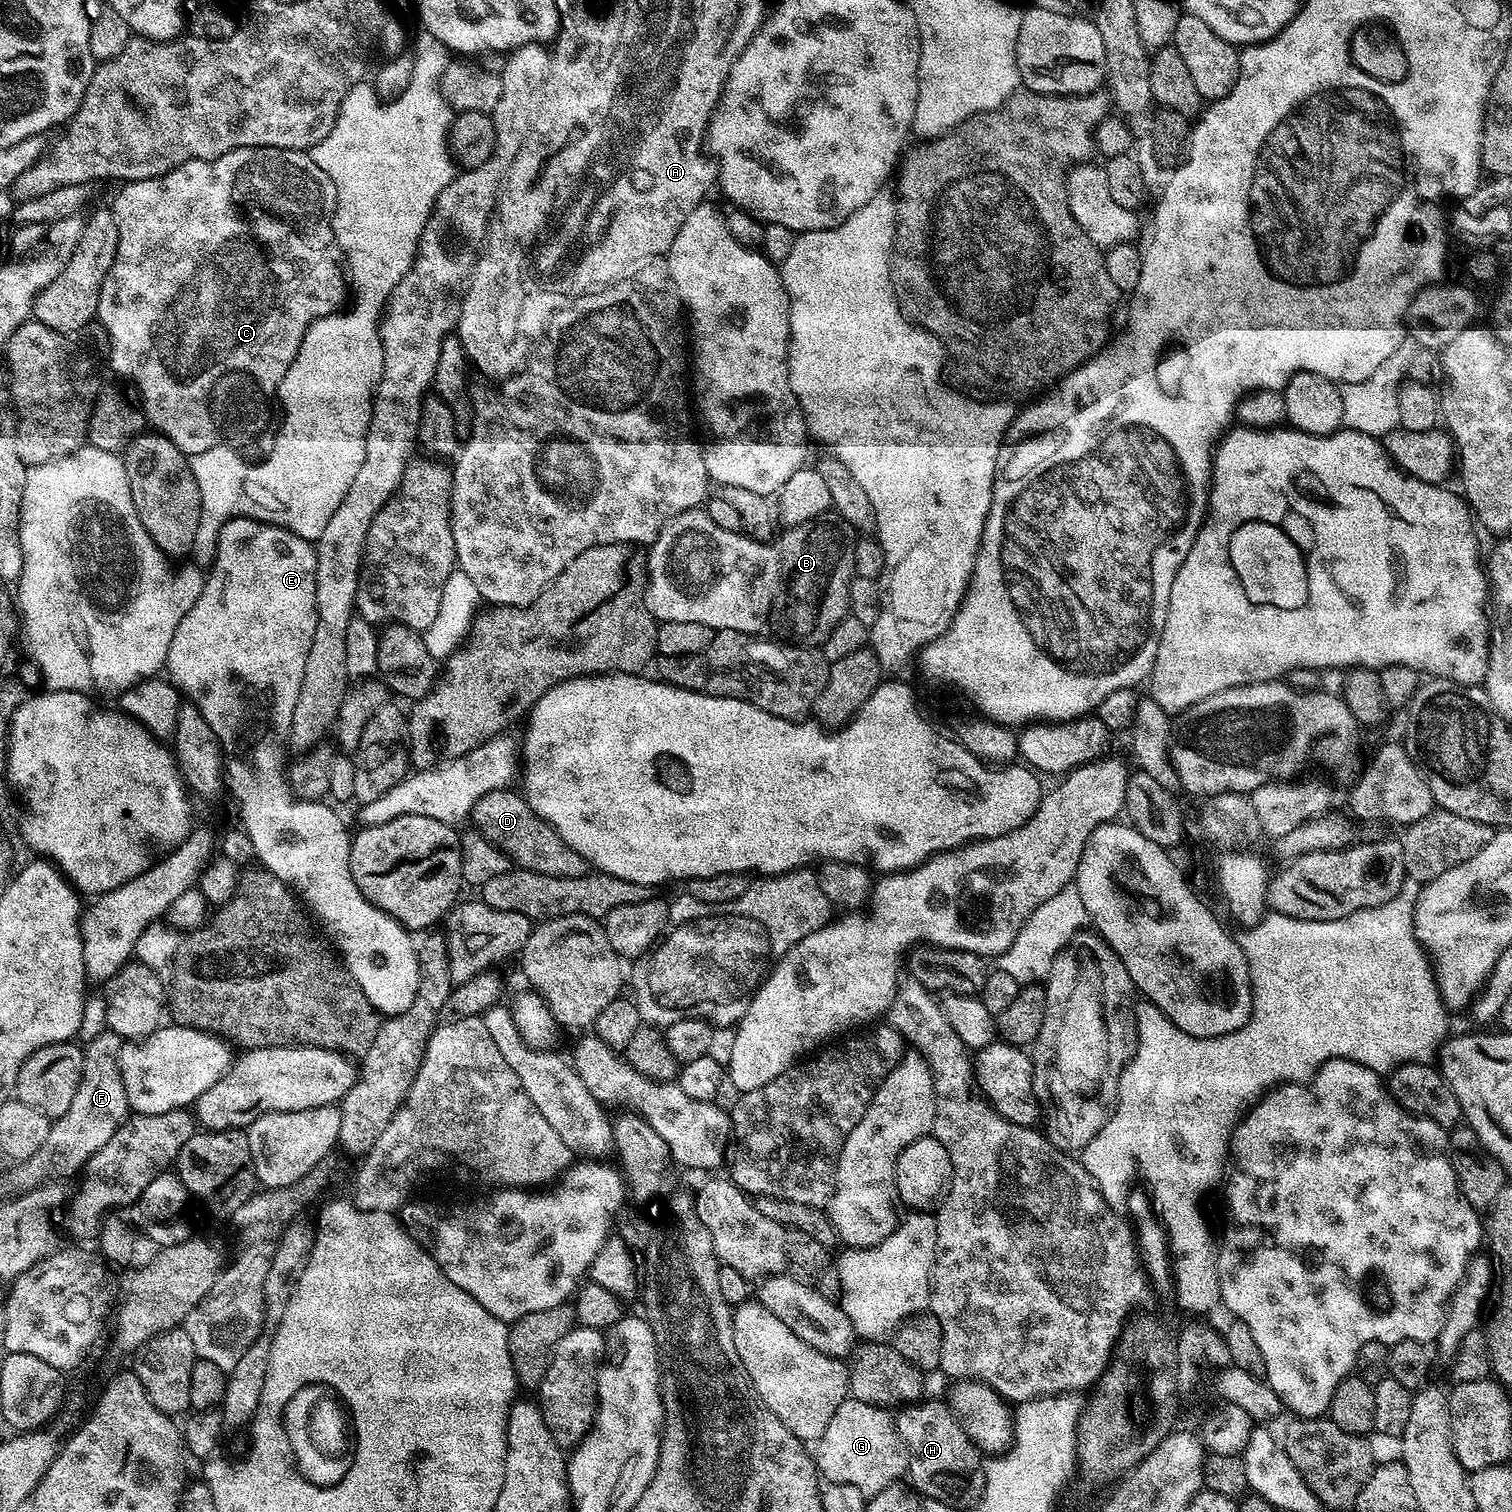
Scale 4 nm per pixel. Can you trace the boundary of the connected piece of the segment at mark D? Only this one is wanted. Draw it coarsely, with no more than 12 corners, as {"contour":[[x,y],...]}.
{"contour":[[519,791],[482,794],[475,831],[517,868],[582,878],[590,865]]}

